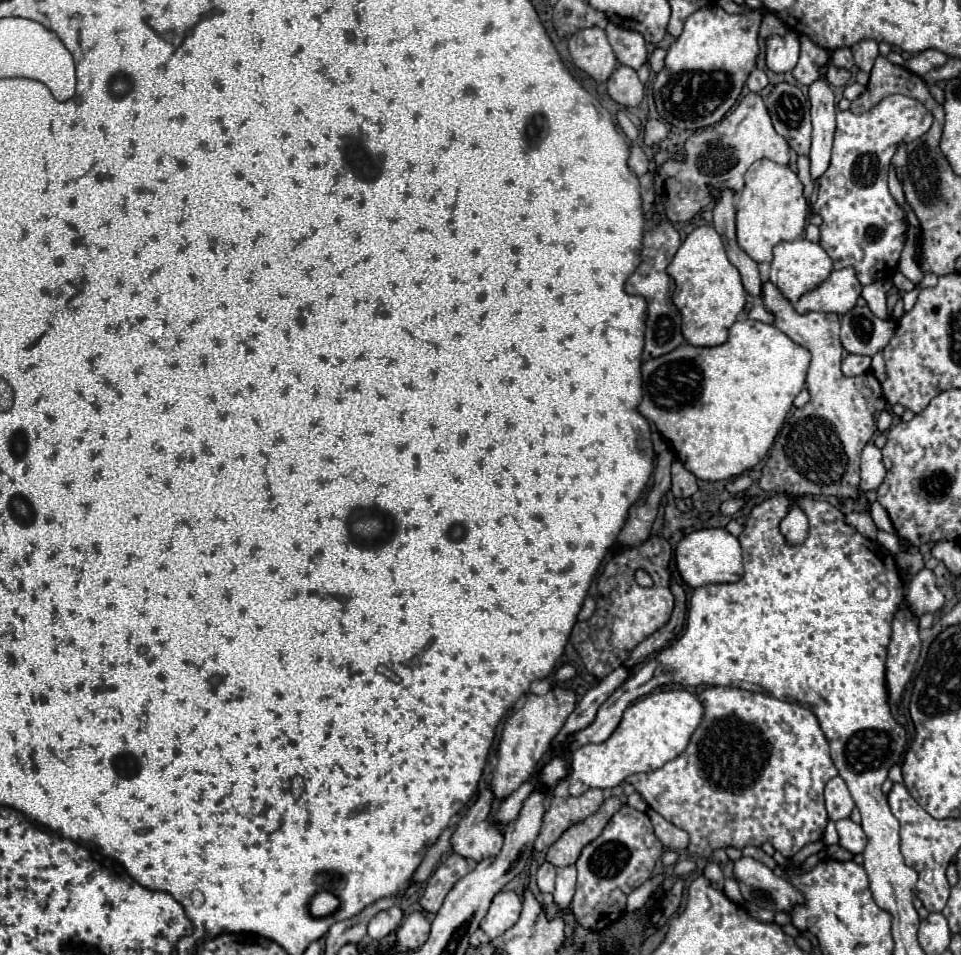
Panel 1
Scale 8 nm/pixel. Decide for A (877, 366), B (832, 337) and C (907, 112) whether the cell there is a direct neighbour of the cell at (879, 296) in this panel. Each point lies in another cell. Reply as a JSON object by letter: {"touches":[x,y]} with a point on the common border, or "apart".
{"A":"apart","B":"apart","C":{"touches":[877,280]}}

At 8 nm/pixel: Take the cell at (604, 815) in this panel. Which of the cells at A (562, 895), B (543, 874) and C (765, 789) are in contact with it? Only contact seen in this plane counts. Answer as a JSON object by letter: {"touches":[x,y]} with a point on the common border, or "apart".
{"A":{"touches":[565,866]},"B":{"touches":[551,863]},"C":"apart"}

